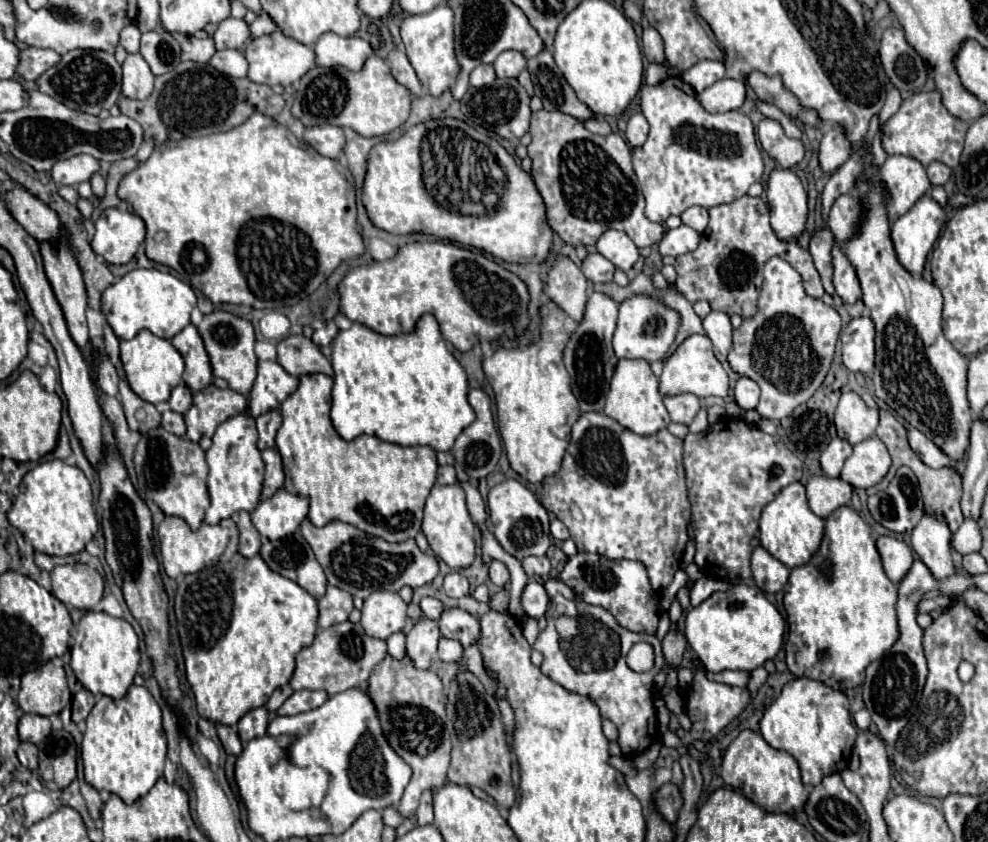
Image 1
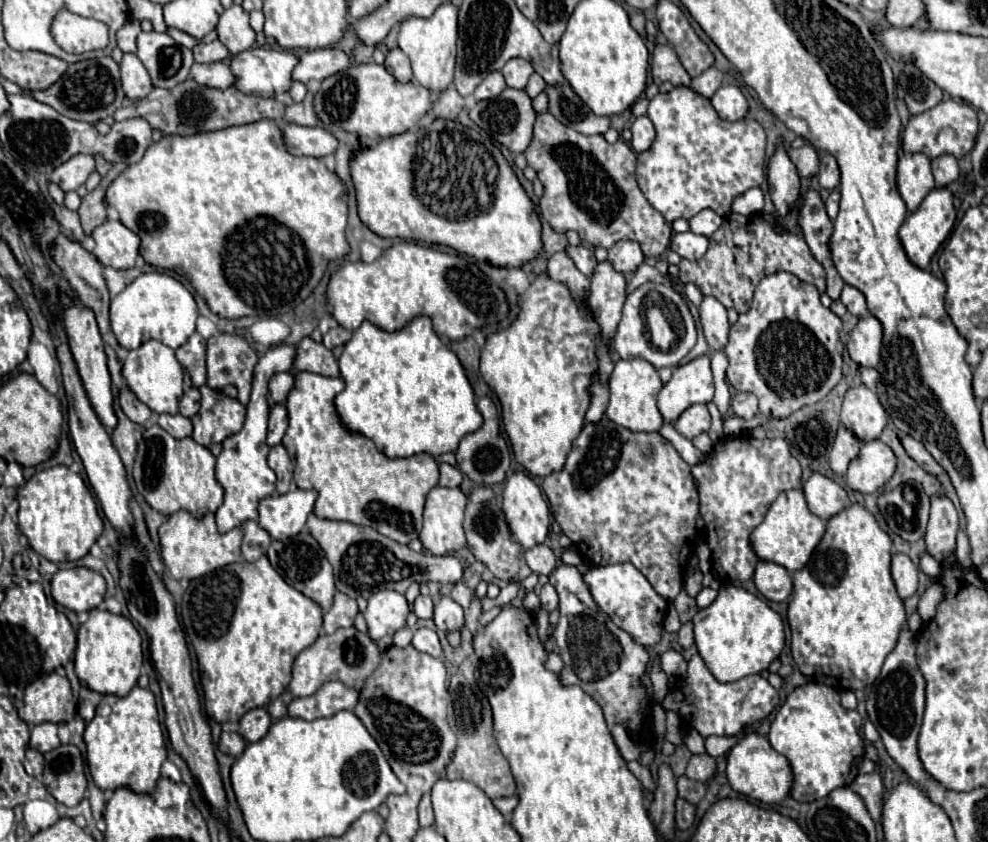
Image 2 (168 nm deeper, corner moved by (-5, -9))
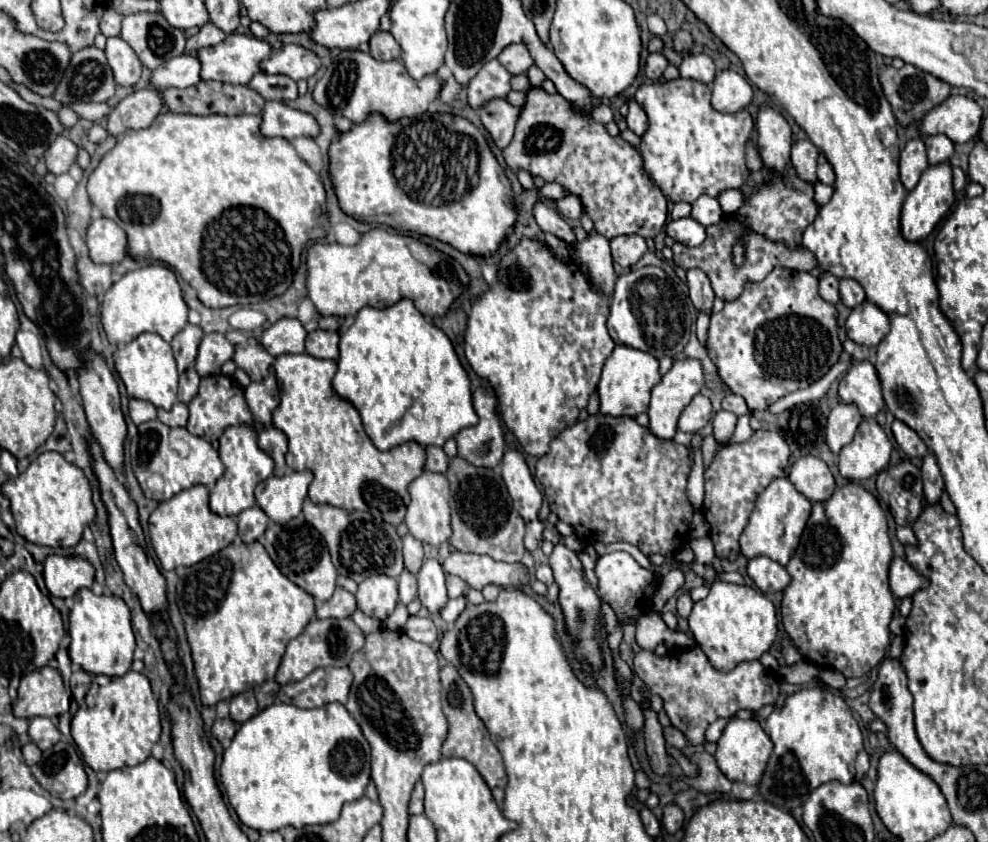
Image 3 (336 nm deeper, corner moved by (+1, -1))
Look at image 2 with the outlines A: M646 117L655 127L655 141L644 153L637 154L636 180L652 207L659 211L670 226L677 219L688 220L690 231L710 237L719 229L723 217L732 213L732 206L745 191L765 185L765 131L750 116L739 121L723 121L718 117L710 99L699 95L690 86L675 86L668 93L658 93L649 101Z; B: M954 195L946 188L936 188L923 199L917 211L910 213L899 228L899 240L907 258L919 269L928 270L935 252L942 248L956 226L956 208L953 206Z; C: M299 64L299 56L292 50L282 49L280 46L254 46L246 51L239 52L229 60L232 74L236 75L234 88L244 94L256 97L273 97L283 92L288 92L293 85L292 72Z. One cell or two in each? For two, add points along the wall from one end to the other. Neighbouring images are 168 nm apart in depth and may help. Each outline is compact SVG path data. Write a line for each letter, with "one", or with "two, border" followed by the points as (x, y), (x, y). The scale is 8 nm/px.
A: two, border (722, 218), (714, 210), (703, 208), (688, 220)
B: one
C: one

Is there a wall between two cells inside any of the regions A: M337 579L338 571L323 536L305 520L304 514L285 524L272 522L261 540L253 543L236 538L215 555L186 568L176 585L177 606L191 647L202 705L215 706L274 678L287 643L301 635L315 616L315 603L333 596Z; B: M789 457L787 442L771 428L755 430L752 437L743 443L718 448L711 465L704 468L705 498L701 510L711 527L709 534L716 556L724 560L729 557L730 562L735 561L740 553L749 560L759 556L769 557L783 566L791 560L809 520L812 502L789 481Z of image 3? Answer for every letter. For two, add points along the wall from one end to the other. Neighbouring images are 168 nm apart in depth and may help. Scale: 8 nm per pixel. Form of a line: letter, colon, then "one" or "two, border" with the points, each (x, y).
A: two, border (261, 540), (262, 546), (272, 562), (290, 580), (306, 590), (316, 601)
B: two, border (786, 475), (775, 478), (754, 499), (753, 508), (738, 536), (738, 549), (740, 552)

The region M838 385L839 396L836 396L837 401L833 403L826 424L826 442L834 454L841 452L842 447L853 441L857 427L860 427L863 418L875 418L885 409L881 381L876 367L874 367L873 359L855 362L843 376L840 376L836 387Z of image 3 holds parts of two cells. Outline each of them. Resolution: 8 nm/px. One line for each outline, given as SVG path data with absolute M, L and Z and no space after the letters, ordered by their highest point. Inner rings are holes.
M873 359L855 362L840 376L837 399L857 405L863 418L875 418L885 409L882 386Z
M837 399L826 424L826 442L830 451L838 454L842 447L851 443L862 420L857 405Z

